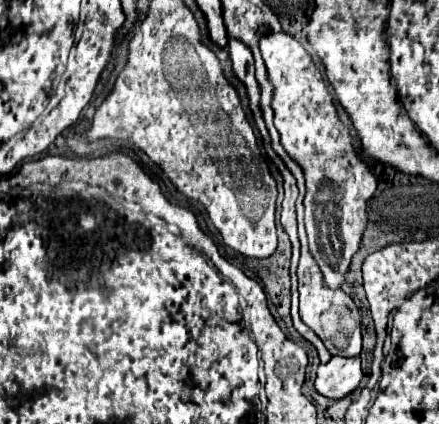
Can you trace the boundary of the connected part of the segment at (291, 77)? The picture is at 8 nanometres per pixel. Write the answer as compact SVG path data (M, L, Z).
M278 31L260 39L260 51L266 63L268 81L274 87L272 109L280 143L290 159L302 167L306 177L304 225L310 253L324 275L324 285L328 289L340 289L346 283L350 261L362 243L368 225L366 205L378 187L378 177L354 149L354 139L338 117L324 77L302 43L292 35Z

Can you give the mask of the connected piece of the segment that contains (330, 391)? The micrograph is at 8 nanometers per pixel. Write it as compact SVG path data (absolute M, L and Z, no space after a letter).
M332 357L326 365L318 367L314 389L326 399L342 399L350 395L362 381L362 369L358 357Z

